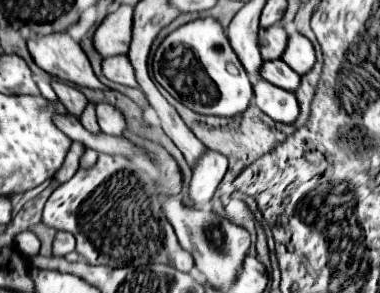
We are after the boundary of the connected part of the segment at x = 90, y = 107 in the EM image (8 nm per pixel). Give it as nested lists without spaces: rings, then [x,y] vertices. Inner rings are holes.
[[[87,104],[87,108],[83,110],[79,122],[83,124],[85,130],[89,130],[91,134],[99,134],[99,126],[97,126],[97,120],[95,120],[95,104]]]

